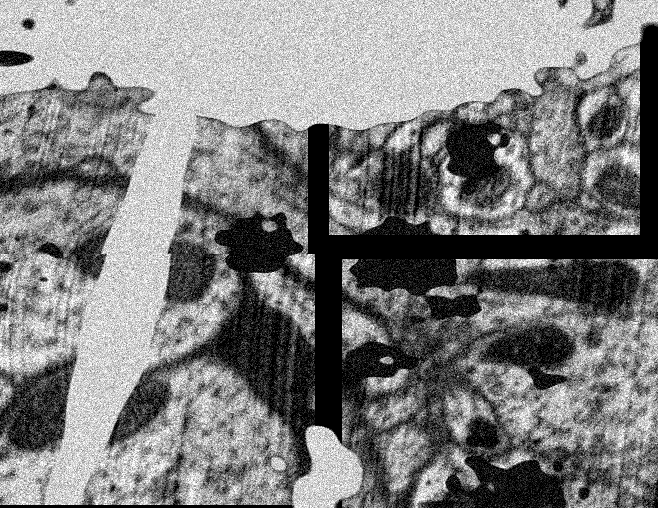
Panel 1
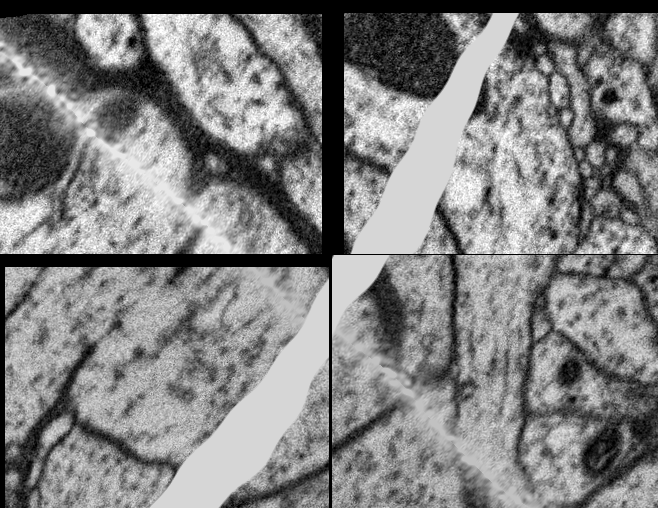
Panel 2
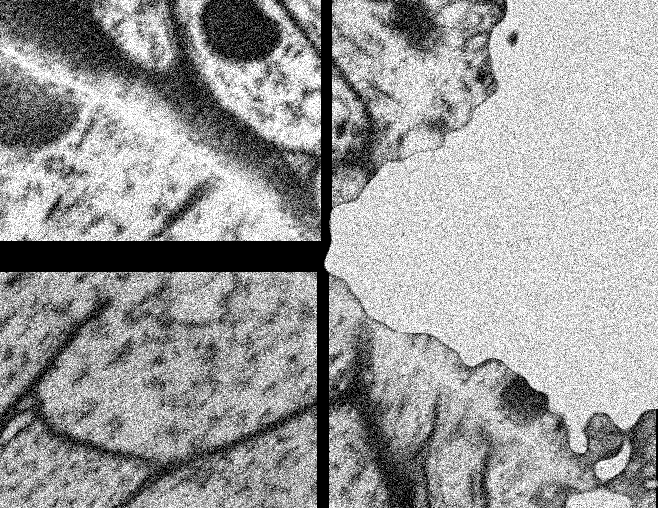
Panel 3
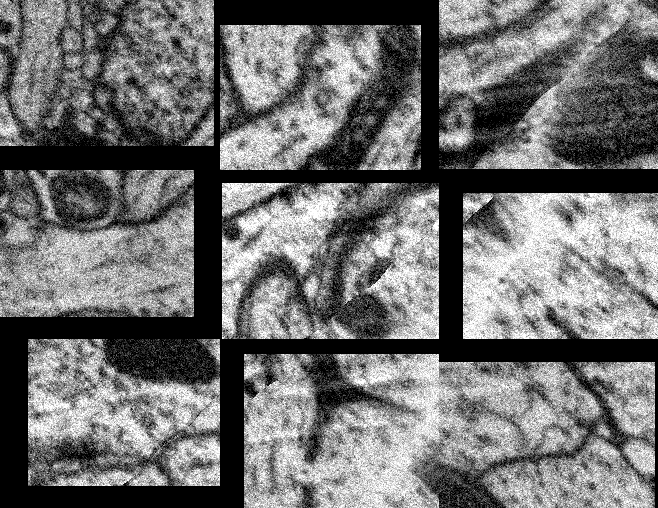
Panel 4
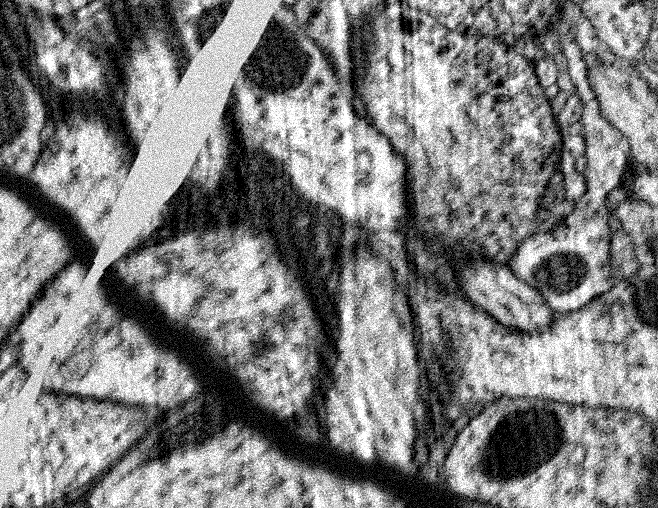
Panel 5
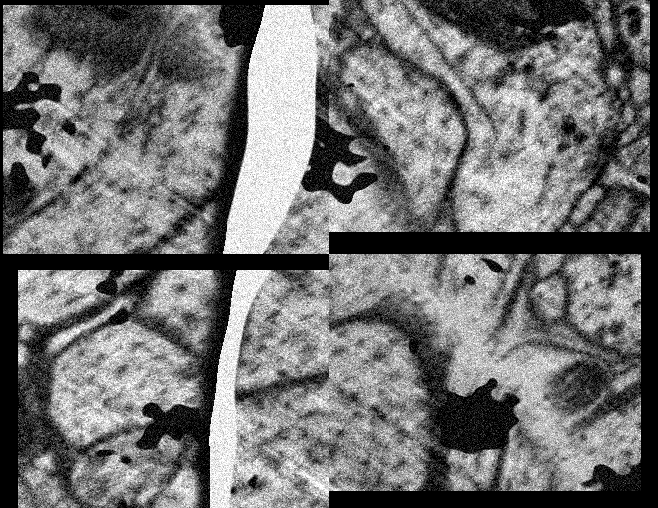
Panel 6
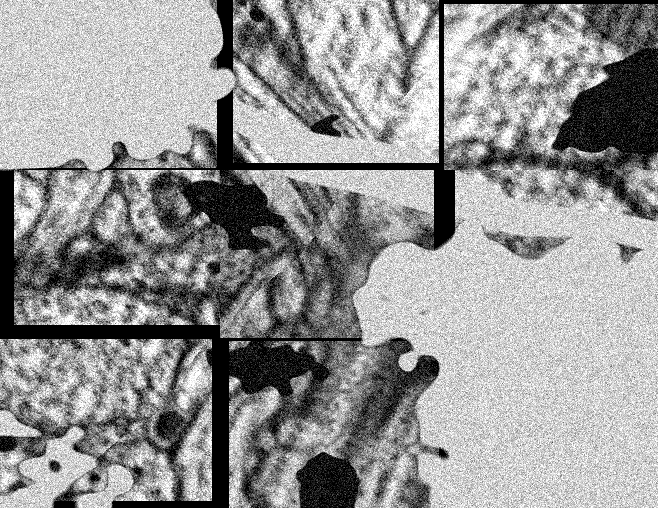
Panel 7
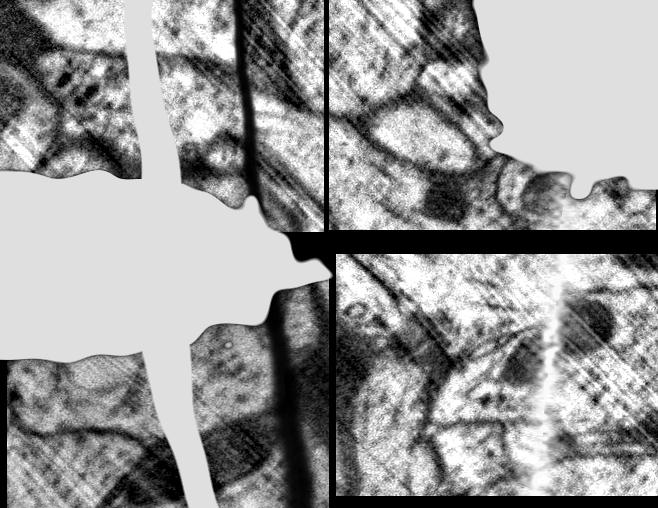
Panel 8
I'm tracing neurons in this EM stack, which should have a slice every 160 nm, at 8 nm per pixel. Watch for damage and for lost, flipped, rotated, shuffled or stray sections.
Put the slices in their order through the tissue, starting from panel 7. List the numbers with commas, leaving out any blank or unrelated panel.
7, 1, 8, 4, 5, 3, 2, 6

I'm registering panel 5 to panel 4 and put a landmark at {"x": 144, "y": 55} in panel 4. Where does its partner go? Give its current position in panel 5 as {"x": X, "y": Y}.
{"x": 492, "y": 124}

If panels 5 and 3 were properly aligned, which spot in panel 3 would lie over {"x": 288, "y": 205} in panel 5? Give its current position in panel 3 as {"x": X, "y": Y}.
{"x": 257, "y": 159}

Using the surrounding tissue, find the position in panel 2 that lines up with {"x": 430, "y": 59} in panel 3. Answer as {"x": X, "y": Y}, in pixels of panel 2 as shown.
{"x": 414, "y": 72}

